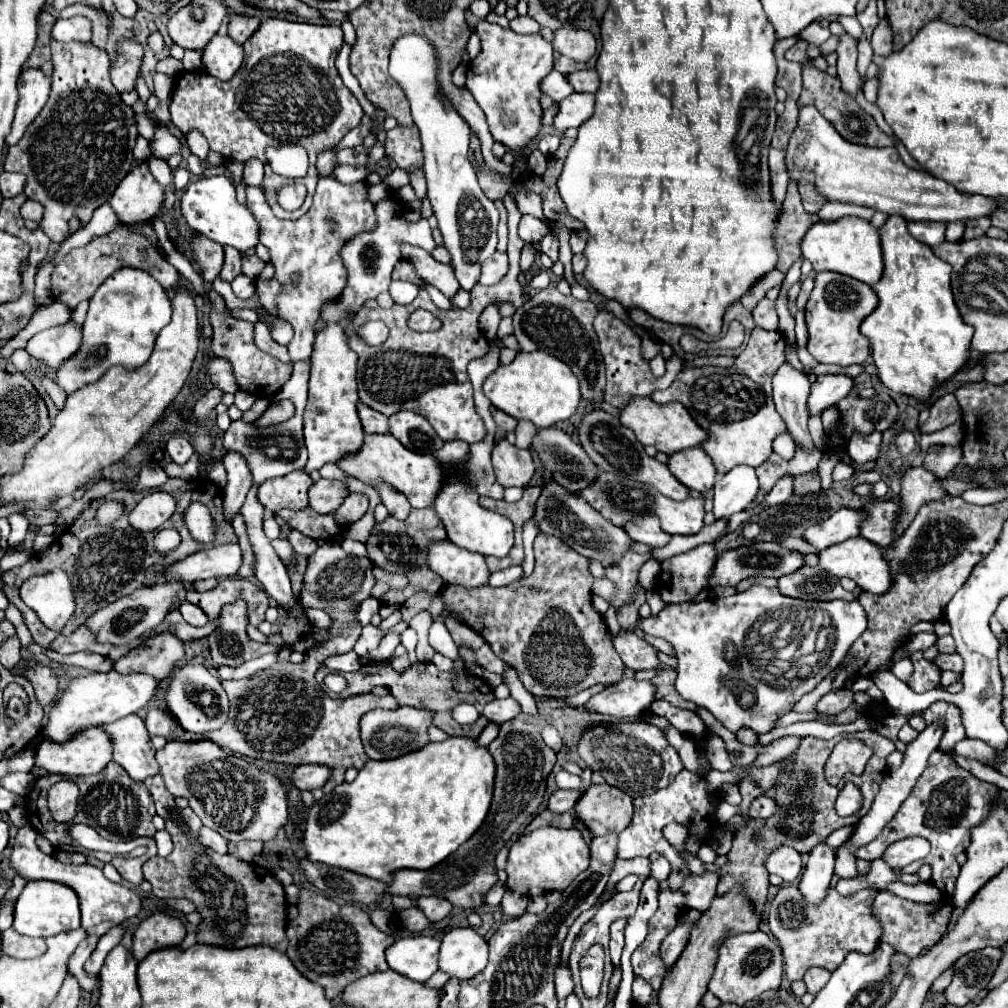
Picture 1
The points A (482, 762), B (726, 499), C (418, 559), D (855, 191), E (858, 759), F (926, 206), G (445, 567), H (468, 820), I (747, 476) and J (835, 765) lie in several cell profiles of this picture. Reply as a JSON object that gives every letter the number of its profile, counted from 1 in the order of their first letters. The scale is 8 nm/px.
{"A":1,"B":2,"C":3,"D":4,"E":5,"F":4,"G":6,"H":1,"I":2,"J":5}

